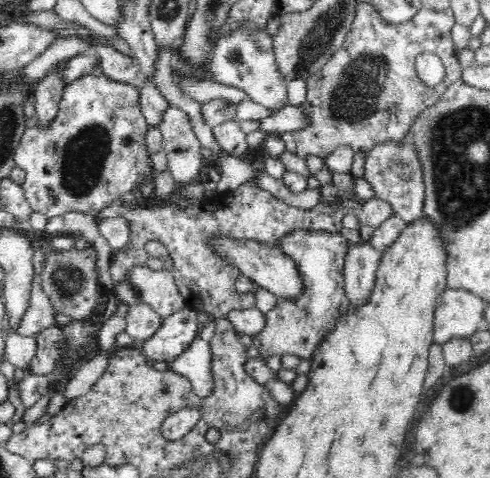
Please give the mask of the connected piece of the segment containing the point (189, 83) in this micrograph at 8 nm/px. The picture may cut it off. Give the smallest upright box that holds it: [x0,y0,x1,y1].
[175,78,246,104]

